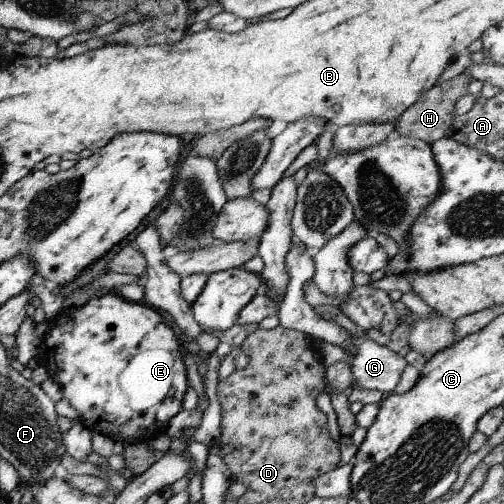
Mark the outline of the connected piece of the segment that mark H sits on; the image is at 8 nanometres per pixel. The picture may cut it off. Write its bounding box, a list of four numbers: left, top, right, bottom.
[394,73,473,145]

